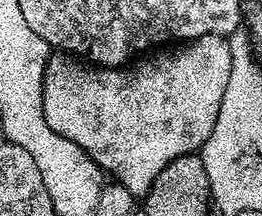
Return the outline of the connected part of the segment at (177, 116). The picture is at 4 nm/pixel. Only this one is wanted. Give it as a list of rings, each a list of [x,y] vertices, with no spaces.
[[[204,35],[196,41],[171,49],[174,49],[171,53],[162,53],[166,51],[151,52],[125,67],[87,67],[81,60],[61,51],[55,52],[46,60],[44,83],[42,84],[42,106],[48,127],[52,127],[52,131],[56,131],[56,135],[60,135],[64,139],[72,139],[72,143],[76,143],[76,147],[85,151],[102,168],[103,174],[110,176],[111,173],[114,176],[111,178],[117,184],[124,186],[136,195],[145,195],[152,187],[156,175],[160,175],[160,171],[164,171],[164,167],[168,167],[168,163],[172,163],[172,159],[183,157],[189,153],[198,153],[201,150],[208,135],[212,135],[212,127],[216,127],[216,115],[220,115],[220,102],[224,100],[224,91],[228,87],[228,75],[232,75],[232,51],[230,50],[230,41],[225,37]]]

